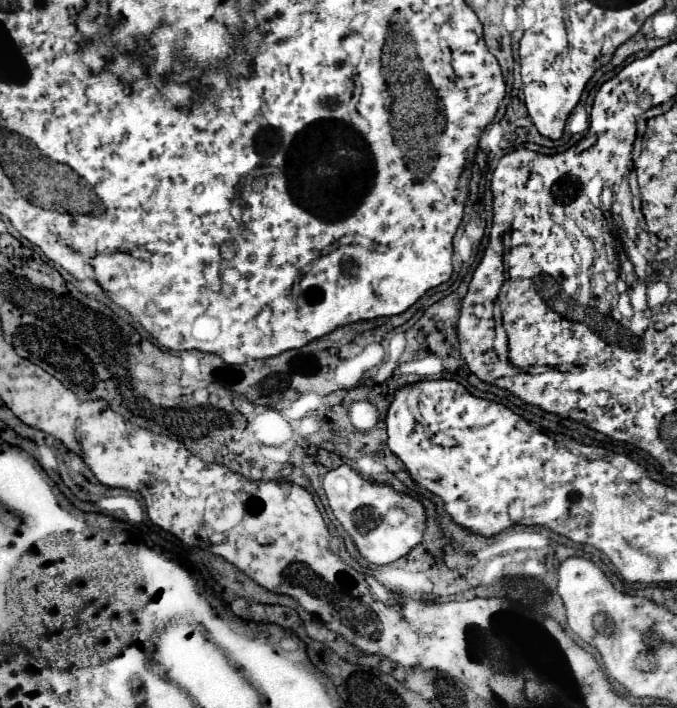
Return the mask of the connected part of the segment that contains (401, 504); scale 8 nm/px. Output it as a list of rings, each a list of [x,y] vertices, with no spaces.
[[[340,465],[338,469],[326,473],[324,491],[336,519],[348,531],[356,549],[368,563],[392,563],[404,557],[422,541],[422,533],[426,529],[426,513],[422,503],[418,503],[416,499],[398,493],[388,485],[366,481],[348,465]]]

